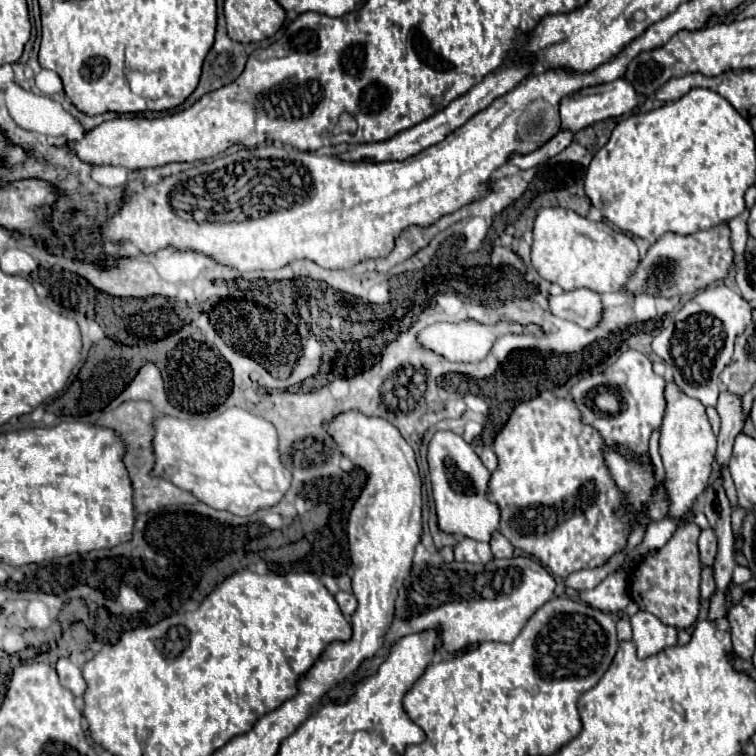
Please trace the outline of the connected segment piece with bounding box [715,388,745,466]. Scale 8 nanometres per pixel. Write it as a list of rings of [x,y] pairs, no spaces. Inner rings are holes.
[[[721,388],[717,412],[721,416],[721,432],[717,436],[717,454],[715,460],[719,466],[727,466],[731,458],[731,448],[735,436],[743,430],[745,416],[741,412],[741,398],[729,394],[725,388]]]

